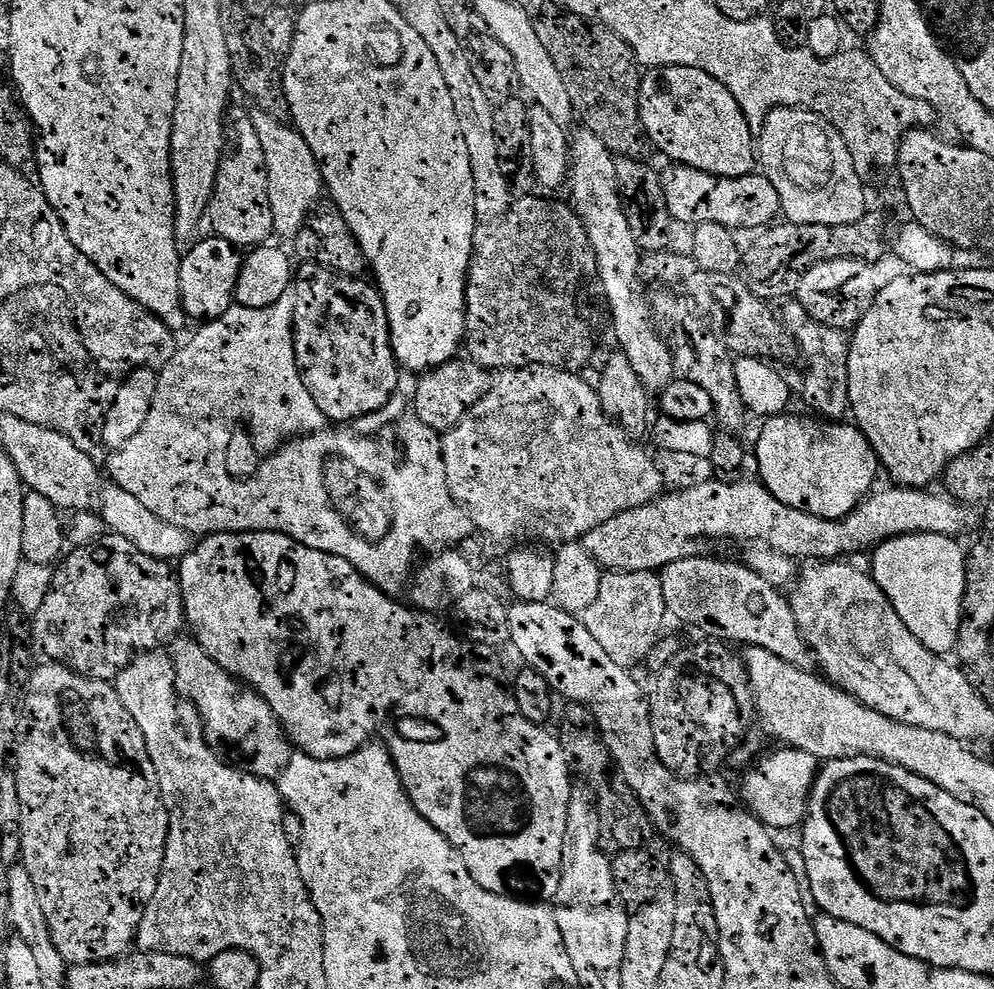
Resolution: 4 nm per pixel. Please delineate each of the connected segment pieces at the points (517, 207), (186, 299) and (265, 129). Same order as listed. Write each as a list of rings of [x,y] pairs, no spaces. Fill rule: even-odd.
[[[524,196],[496,220],[476,225],[472,239],[470,282],[470,322],[464,323],[464,352],[479,369],[501,372],[505,368],[548,365],[564,372],[586,372],[592,344],[598,340],[598,322],[606,318],[602,270],[594,262],[572,264],[568,257],[568,236],[562,229],[573,222],[574,212],[567,203]]]
[[[215,234],[196,243],[188,252],[183,253],[179,266],[179,296],[183,313],[207,322],[221,317],[233,307],[237,278],[243,264],[238,247]]]
[[[261,110],[251,113],[254,130],[258,130],[258,142],[262,142],[262,154],[266,154],[266,178],[270,190],[270,214],[274,214],[275,235],[295,237],[317,207],[322,196],[320,163],[314,158],[314,150],[295,127],[285,121],[275,120]]]

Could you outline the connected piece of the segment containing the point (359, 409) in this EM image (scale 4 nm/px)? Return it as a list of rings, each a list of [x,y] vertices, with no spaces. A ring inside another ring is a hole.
[[[304,262],[299,265],[298,275],[294,280],[294,292],[296,288],[296,300],[291,301],[292,306],[292,331],[296,337],[296,364],[300,368],[300,376],[306,382],[306,390],[318,402],[318,410],[322,410],[325,421],[328,422],[348,422],[344,420],[360,420],[363,416],[368,416],[371,412],[376,412],[379,408],[384,408],[388,404],[388,399],[396,392],[396,387],[400,384],[401,365],[398,363],[394,350],[392,349],[392,339],[388,329],[388,315],[384,299],[380,297],[379,291],[371,283],[368,284],[364,278],[353,278],[333,272],[330,268],[324,268],[321,264]]]

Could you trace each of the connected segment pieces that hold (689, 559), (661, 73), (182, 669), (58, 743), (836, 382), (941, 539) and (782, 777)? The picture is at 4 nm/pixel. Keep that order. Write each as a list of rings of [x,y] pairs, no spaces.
[[[685,554],[665,568],[659,569],[662,598],[669,617],[681,620],[692,628],[701,632],[701,637],[711,638],[716,642],[727,642],[729,645],[747,646],[770,650],[782,662],[792,664],[796,668],[811,669],[814,664],[813,653],[809,652],[807,644],[801,638],[796,628],[796,619],[792,613],[791,603],[779,596],[777,585],[766,582],[754,570],[750,570],[747,563],[735,564],[732,560],[715,560],[712,556],[692,556]]]
[[[694,67],[649,69],[639,90],[640,124],[645,137],[669,161],[726,178],[753,173],[758,166],[756,140],[730,90]]]
[[[177,635],[171,644],[170,655],[177,689],[186,700],[188,695],[189,702],[193,704],[189,705],[200,716],[205,740],[217,749],[229,748],[232,752],[241,752],[248,759],[247,771],[255,776],[279,777],[292,759],[294,748],[285,736],[284,727],[280,725],[274,710],[270,710],[268,703],[253,688],[222,670],[222,666],[218,666],[218,662],[214,662],[214,658],[210,658],[210,654],[206,654],[206,650],[202,650],[191,635]]]
[[[43,663],[36,664],[28,677],[28,693],[24,696],[24,708],[22,707],[22,715],[19,717],[19,732],[14,745],[14,771],[18,802],[21,804],[19,859],[30,874],[38,902],[45,914],[46,925],[49,926],[50,938],[63,960],[68,964],[96,964],[101,960],[113,960],[125,951],[124,943],[127,940],[129,943],[135,937],[136,928],[144,917],[144,907],[150,902],[150,898],[154,898],[154,890],[158,890],[158,878],[164,865],[164,851],[168,841],[168,812],[164,808],[164,799],[160,797],[145,729],[134,722],[130,710],[122,706],[122,698],[118,698],[115,687],[107,680],[86,678],[70,670],[65,664]]]
[[[791,303],[791,307],[782,312],[782,322],[788,329],[795,343],[802,348],[806,358],[808,372],[804,378],[802,396],[805,404],[817,415],[828,420],[843,419],[849,411],[847,398],[847,354],[850,339],[847,331],[826,327],[816,323],[798,303]]]
[[[915,532],[912,536],[893,536],[875,545],[871,553],[870,575],[876,587],[884,592],[891,611],[926,650],[937,654],[951,653],[956,646],[954,633],[958,628],[958,616],[954,609],[962,598],[964,550],[956,543],[950,536]]]
[[[782,746],[778,748],[776,752],[770,752],[762,757],[760,757],[742,776],[742,780],[740,782],[740,792],[738,788],[738,794],[742,796],[741,803],[745,806],[745,809],[756,817],[757,820],[760,821],[766,828],[770,830],[784,830],[786,828],[792,828],[794,826],[799,827],[803,823],[803,818],[805,813],[807,812],[807,803],[808,803],[808,795],[812,791],[812,786],[815,784],[815,779],[818,775],[819,769],[819,761],[816,759],[816,756],[806,754],[805,751],[798,751],[796,748],[789,748],[787,746]]]

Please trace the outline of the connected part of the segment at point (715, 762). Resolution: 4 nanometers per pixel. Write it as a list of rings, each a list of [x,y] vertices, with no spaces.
[[[669,659],[656,676],[652,696],[650,692],[647,719],[656,756],[680,778],[719,773],[724,759],[738,744],[741,701],[738,696],[724,696],[724,684],[716,684],[716,688],[696,688],[696,692],[692,692],[692,680],[680,676],[680,672],[684,672],[684,664],[675,664]]]

